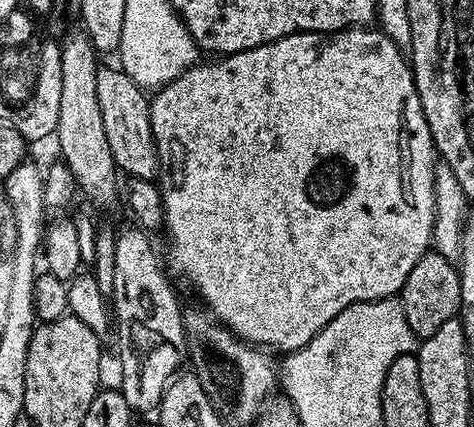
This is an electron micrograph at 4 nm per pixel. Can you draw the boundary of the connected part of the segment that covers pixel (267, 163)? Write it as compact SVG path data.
M361 26L359 28L345 28L342 32L295 32L286 38L263 44L257 48L247 48L241 52L224 54L219 58L209 59L212 60L209 64L197 62L192 67L187 68L181 76L174 78L169 84L165 84L163 88L159 89L151 97L148 105L152 137L156 143L158 187L164 203L162 228L163 231L168 231L168 240L172 243L172 249L168 252L168 260L172 263L172 268L178 275L185 276L200 291L201 298L205 300L203 303L206 305L207 311L211 312L225 328L229 328L241 340L246 340L248 343L255 344L265 350L275 350L280 354L296 352L302 346L306 346L306 342L313 340L338 313L346 310L346 306L366 302L367 300L386 300L395 297L402 290L406 278L410 278L410 270L414 270L418 258L422 258L422 254L429 251L432 242L432 227L434 226L434 174L436 173L438 153L435 144L432 142L430 126L426 122L422 102L418 98L418 90L412 77L412 65L409 57L388 37L387 32L383 30L375 32L374 29L375 27L372 26Z

